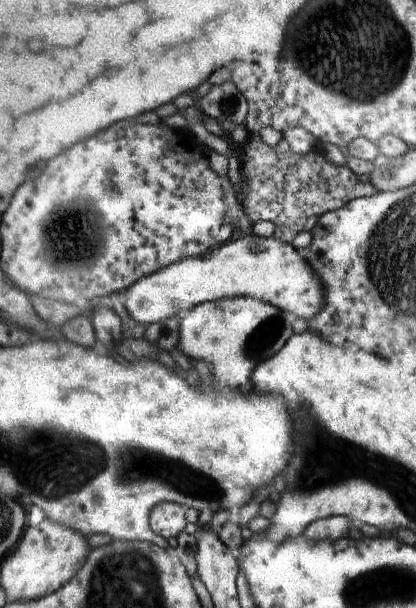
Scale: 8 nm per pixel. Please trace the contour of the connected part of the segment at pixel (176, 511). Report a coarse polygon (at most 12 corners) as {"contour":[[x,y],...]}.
{"contour":[[161,503],[152,514],[157,534],[174,542],[188,528],[186,507]]}

